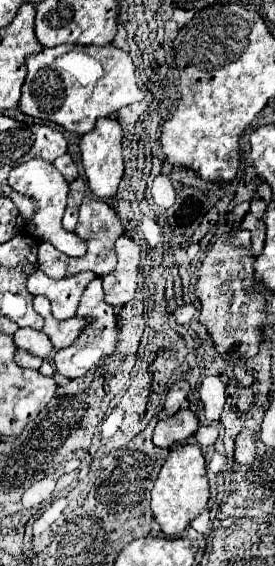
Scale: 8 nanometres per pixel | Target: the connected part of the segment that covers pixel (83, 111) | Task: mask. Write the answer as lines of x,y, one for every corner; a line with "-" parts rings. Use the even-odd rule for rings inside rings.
61,44
27,58
27,78
21,88
19,108
29,116
51,120
83,136
95,128
97,118
111,116
119,108
141,100
143,92
135,82
135,66
127,52
113,44
101,48

